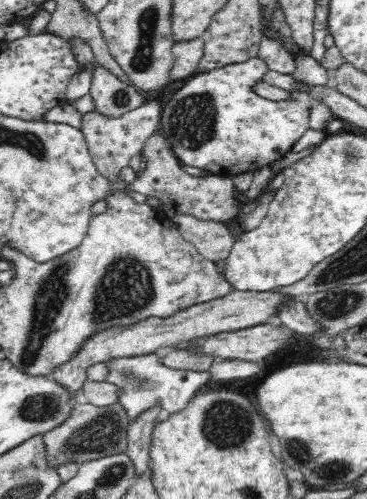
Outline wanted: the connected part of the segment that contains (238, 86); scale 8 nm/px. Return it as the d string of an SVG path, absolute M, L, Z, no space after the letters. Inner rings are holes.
M298 54L294 58L295 63L295 72L291 75L295 79L295 84L301 86L296 87L293 90L289 91L289 96L283 100L267 100L266 98L261 98L257 96L252 91L252 86L261 81L261 77L270 70L268 64L261 58L253 58L251 60L228 64L223 66L223 68L215 68L215 70L201 72L197 74L191 80L188 80L183 84L183 87L179 89L173 97L165 104L165 108L162 110L161 124L160 124L160 133L167 139L167 142L171 144L172 151L174 155L180 160L181 164L189 164L193 168L199 168L199 170L205 172L205 174L215 175L220 177L233 177L237 174L245 174L245 172L255 172L256 170L261 170L261 168L267 168L275 162L279 162L297 144L297 140L310 129L310 110L314 107L315 100L309 88L313 86L322 86L327 85L329 81L332 80L332 73L330 73L321 63L317 62L311 55L307 56L305 54Z

